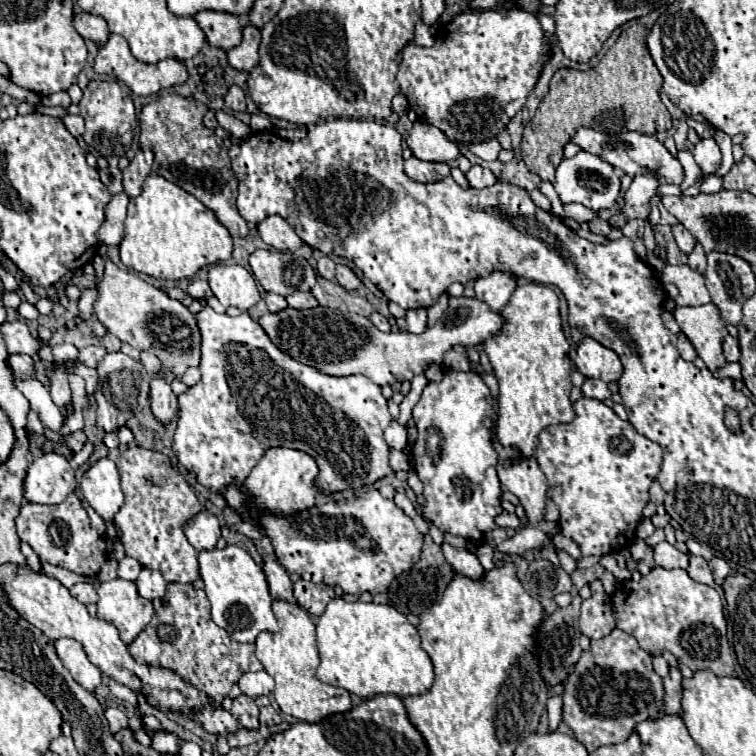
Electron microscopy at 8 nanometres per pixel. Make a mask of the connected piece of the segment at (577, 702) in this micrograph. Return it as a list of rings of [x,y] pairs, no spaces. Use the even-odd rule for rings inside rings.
[[[613,630],[609,636],[593,640],[591,648],[581,654],[575,670],[569,674],[563,692],[563,722],[573,730],[587,752],[595,752],[599,746],[619,744],[629,738],[635,724],[659,714],[661,706],[663,682],[651,666],[649,652],[627,632]],[[617,692],[619,702],[613,704]]]

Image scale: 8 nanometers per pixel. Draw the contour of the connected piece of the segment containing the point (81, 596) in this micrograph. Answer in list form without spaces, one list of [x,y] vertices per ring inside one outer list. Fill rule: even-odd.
[[[75,584],[71,590],[69,590],[79,602],[83,602],[83,604],[95,604],[97,602],[97,592],[95,592],[95,588],[91,586],[91,584]]]

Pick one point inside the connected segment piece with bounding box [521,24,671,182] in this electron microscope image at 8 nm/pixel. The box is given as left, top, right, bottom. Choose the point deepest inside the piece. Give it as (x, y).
(622, 92)

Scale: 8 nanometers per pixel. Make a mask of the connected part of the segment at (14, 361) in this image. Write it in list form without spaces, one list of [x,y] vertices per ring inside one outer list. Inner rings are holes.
[[[13,354],[9,356],[9,366],[13,370],[15,380],[25,380],[33,378],[33,360],[27,354]]]

